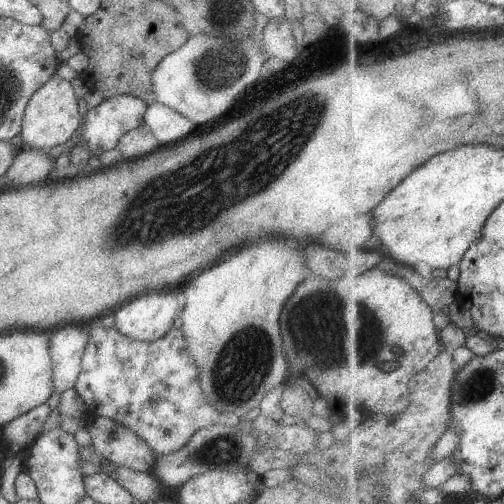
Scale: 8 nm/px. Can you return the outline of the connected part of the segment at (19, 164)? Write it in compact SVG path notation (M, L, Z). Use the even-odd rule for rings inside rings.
M24 148L20 151L6 176L14 186L26 186L26 184L40 184L47 180L55 169L55 162L48 158L48 151L45 149L34 150Z

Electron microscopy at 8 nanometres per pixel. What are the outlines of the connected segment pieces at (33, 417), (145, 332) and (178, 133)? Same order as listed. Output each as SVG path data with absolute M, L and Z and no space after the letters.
M42 403L4 425L1 430L3 437L10 443L10 450L19 453L24 446L34 443L50 412L50 406Z
M164 288L158 290L158 292L148 292L148 294L132 300L128 304L123 304L120 306L120 310L115 311L115 326L122 334L137 341L150 342L158 340L158 338L170 332L174 320L181 314L181 302L181 291L178 289Z
M158 102L148 105L144 115L144 125L151 130L160 144L182 140L188 134L192 134L196 128L196 123L189 118Z

